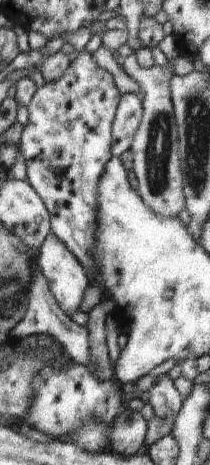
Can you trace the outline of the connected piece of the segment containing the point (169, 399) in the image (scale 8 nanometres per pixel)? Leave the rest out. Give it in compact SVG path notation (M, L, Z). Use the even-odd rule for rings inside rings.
M171 375L160 377L159 384L151 387L150 403L156 411L156 416L162 419L172 418L176 421L183 410L185 399L179 393Z

